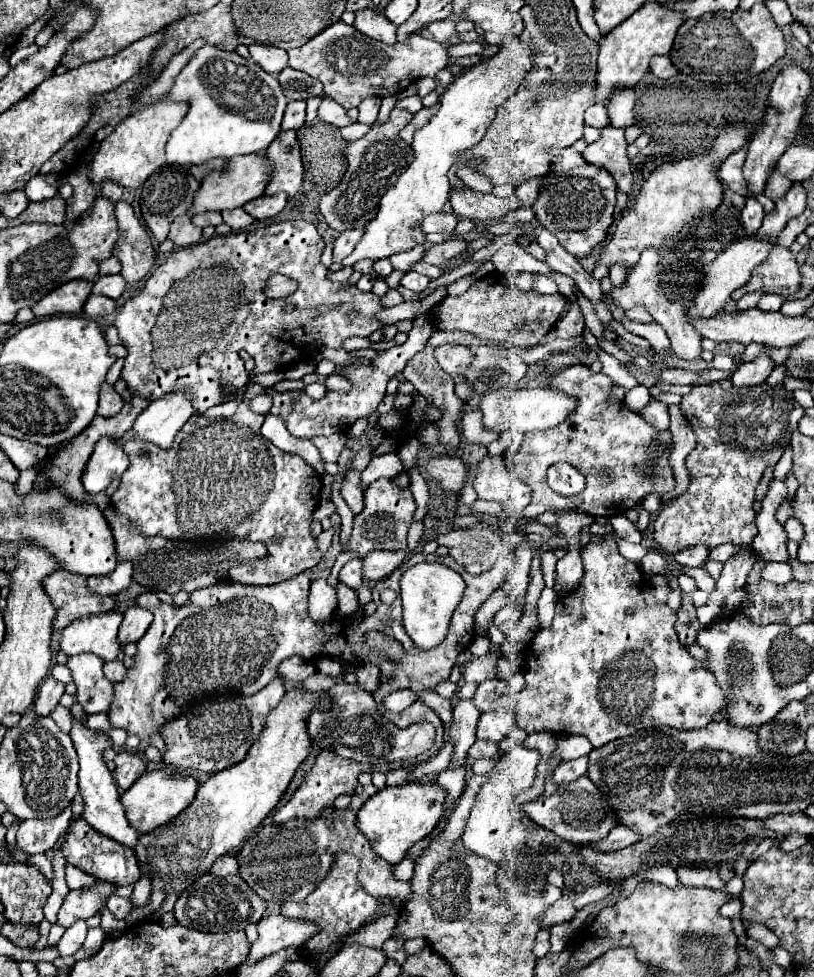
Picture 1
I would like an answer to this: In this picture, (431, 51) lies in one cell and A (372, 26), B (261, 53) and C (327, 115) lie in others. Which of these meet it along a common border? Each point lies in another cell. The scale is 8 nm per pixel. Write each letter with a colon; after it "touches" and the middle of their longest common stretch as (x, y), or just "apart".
A: touches (372, 37)
B: touches (288, 58)
C: touches (335, 101)

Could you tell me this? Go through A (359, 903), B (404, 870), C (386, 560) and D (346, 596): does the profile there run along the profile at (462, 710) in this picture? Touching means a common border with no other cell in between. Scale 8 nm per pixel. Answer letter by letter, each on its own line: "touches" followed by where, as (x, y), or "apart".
A: apart
B: apart
C: apart
D: apart

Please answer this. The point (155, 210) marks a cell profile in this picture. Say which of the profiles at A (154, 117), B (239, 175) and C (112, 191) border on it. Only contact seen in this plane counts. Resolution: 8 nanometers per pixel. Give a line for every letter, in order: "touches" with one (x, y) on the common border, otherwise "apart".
A: touches (152, 173)
B: touches (193, 198)
C: apart

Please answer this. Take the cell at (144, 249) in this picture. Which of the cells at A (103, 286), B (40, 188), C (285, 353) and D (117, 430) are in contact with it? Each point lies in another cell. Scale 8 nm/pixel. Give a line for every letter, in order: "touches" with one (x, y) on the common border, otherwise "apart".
A: touches (123, 278)
B: apart
C: touches (146, 277)
D: apart

